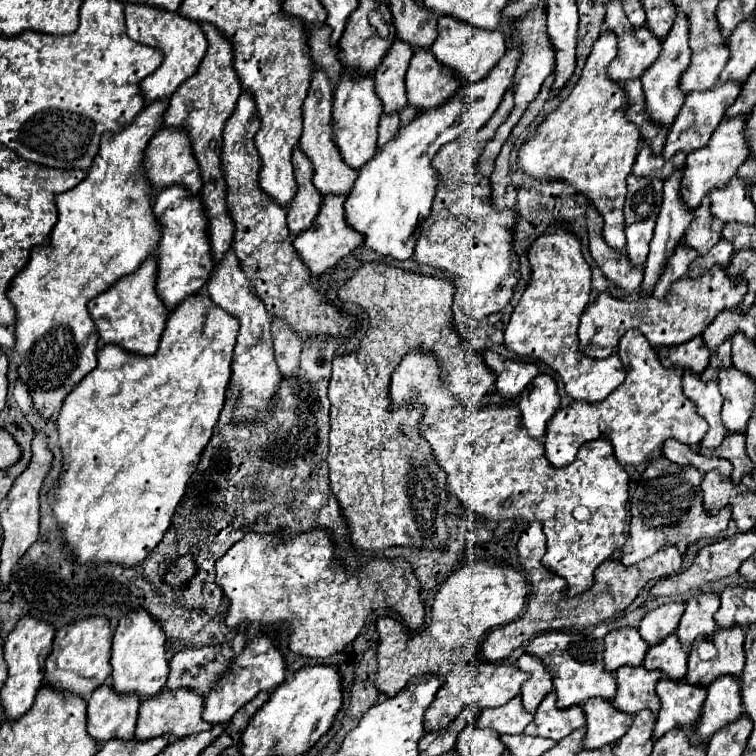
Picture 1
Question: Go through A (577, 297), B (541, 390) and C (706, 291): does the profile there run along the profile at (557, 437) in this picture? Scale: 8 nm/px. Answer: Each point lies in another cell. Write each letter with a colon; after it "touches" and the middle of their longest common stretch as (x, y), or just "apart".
A: touches (612, 391)
B: touches (547, 423)
C: touches (640, 332)

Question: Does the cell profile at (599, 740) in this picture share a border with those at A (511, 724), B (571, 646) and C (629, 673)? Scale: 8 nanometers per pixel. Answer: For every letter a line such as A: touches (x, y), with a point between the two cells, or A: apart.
A: apart
B: touches (599, 697)
C: touches (620, 709)

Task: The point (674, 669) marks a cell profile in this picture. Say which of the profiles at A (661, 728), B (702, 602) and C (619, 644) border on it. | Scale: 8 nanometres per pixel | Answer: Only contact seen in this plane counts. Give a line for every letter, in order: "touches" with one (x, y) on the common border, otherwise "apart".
A: touches (672, 679)
B: touches (680, 641)
C: touches (645, 655)

